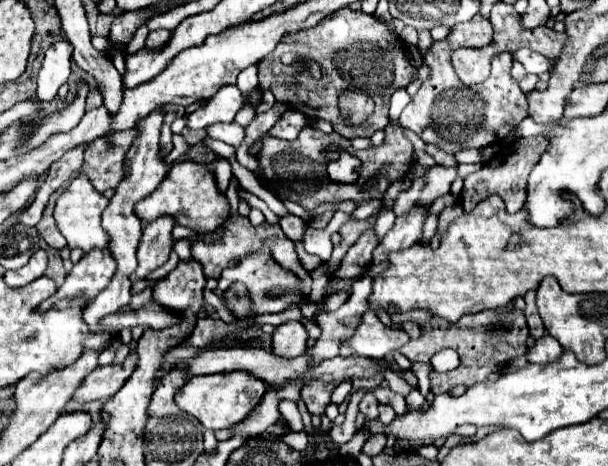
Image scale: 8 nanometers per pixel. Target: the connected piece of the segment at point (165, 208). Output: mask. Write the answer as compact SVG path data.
M191 160L173 164L173 168L163 178L159 188L153 194L149 194L145 200L141 200L135 210L143 222L151 222L169 214L177 220L177 224L193 228L199 234L217 230L223 224L223 220L227 220L231 214L229 200L219 192L215 184L215 172L209 170L207 164L199 164Z

